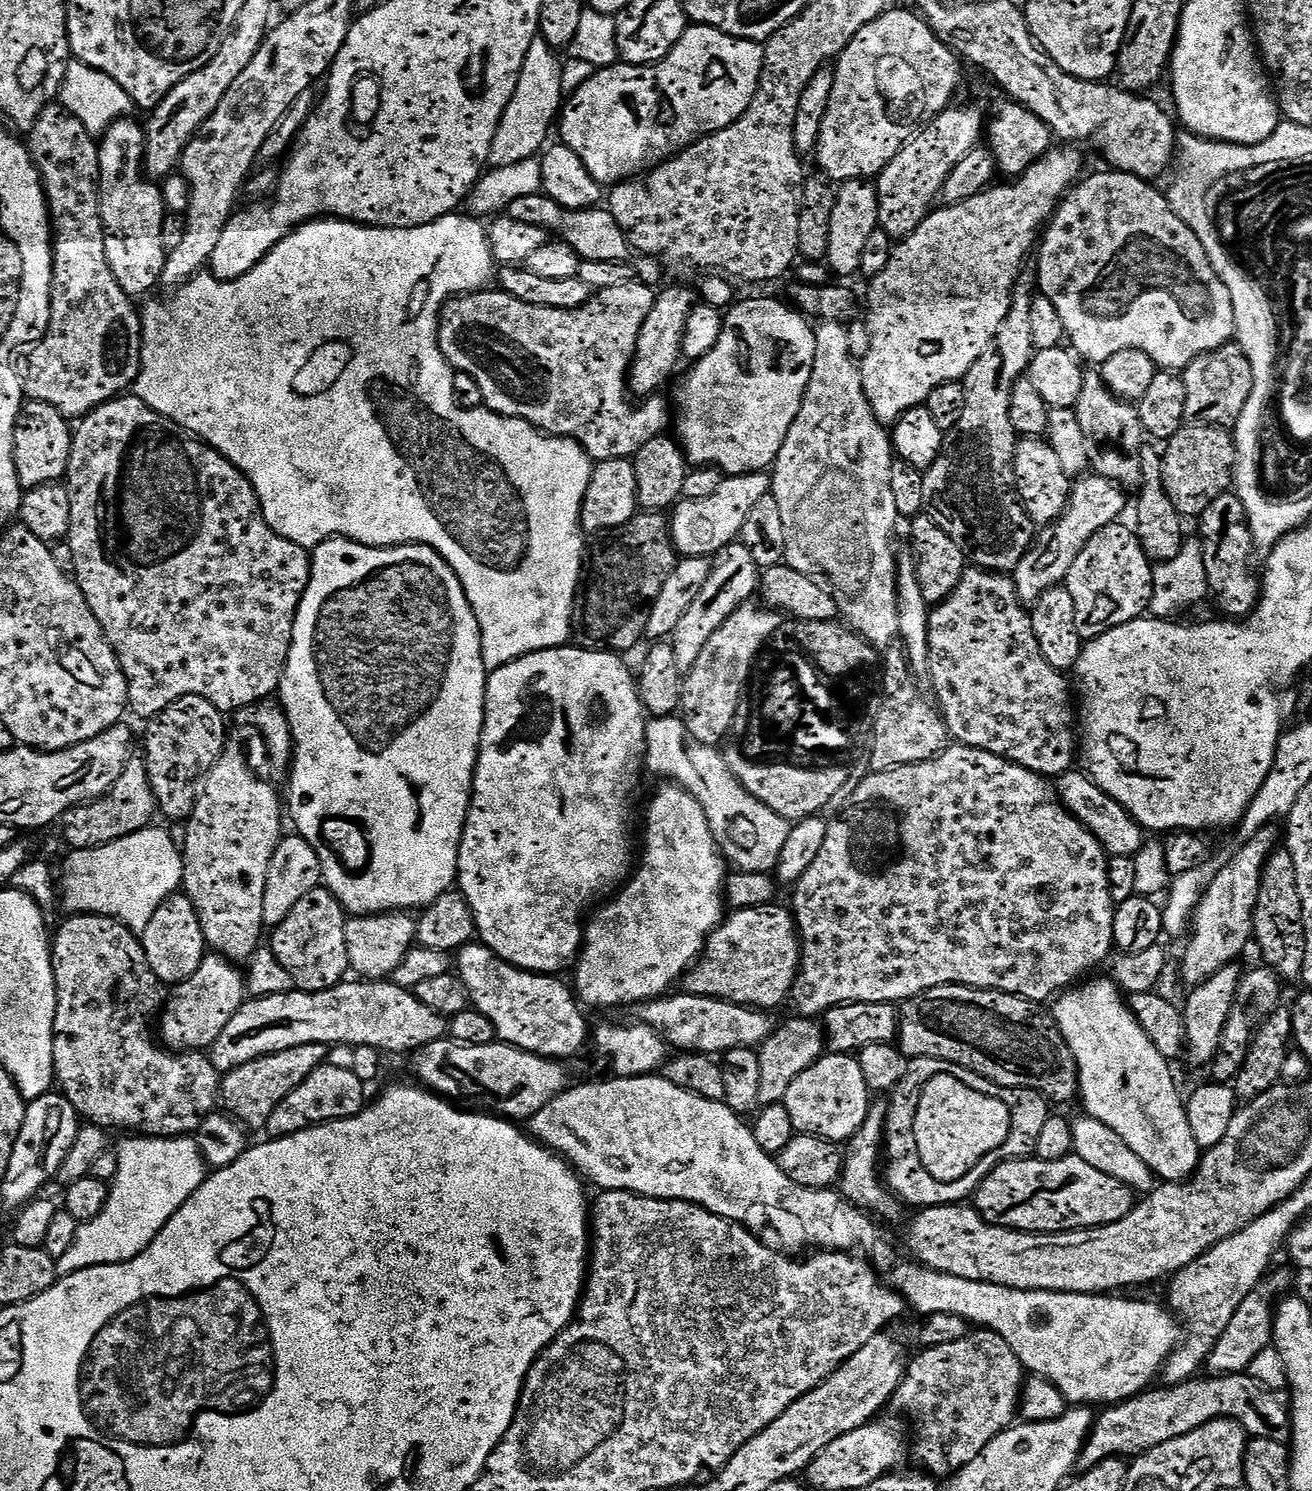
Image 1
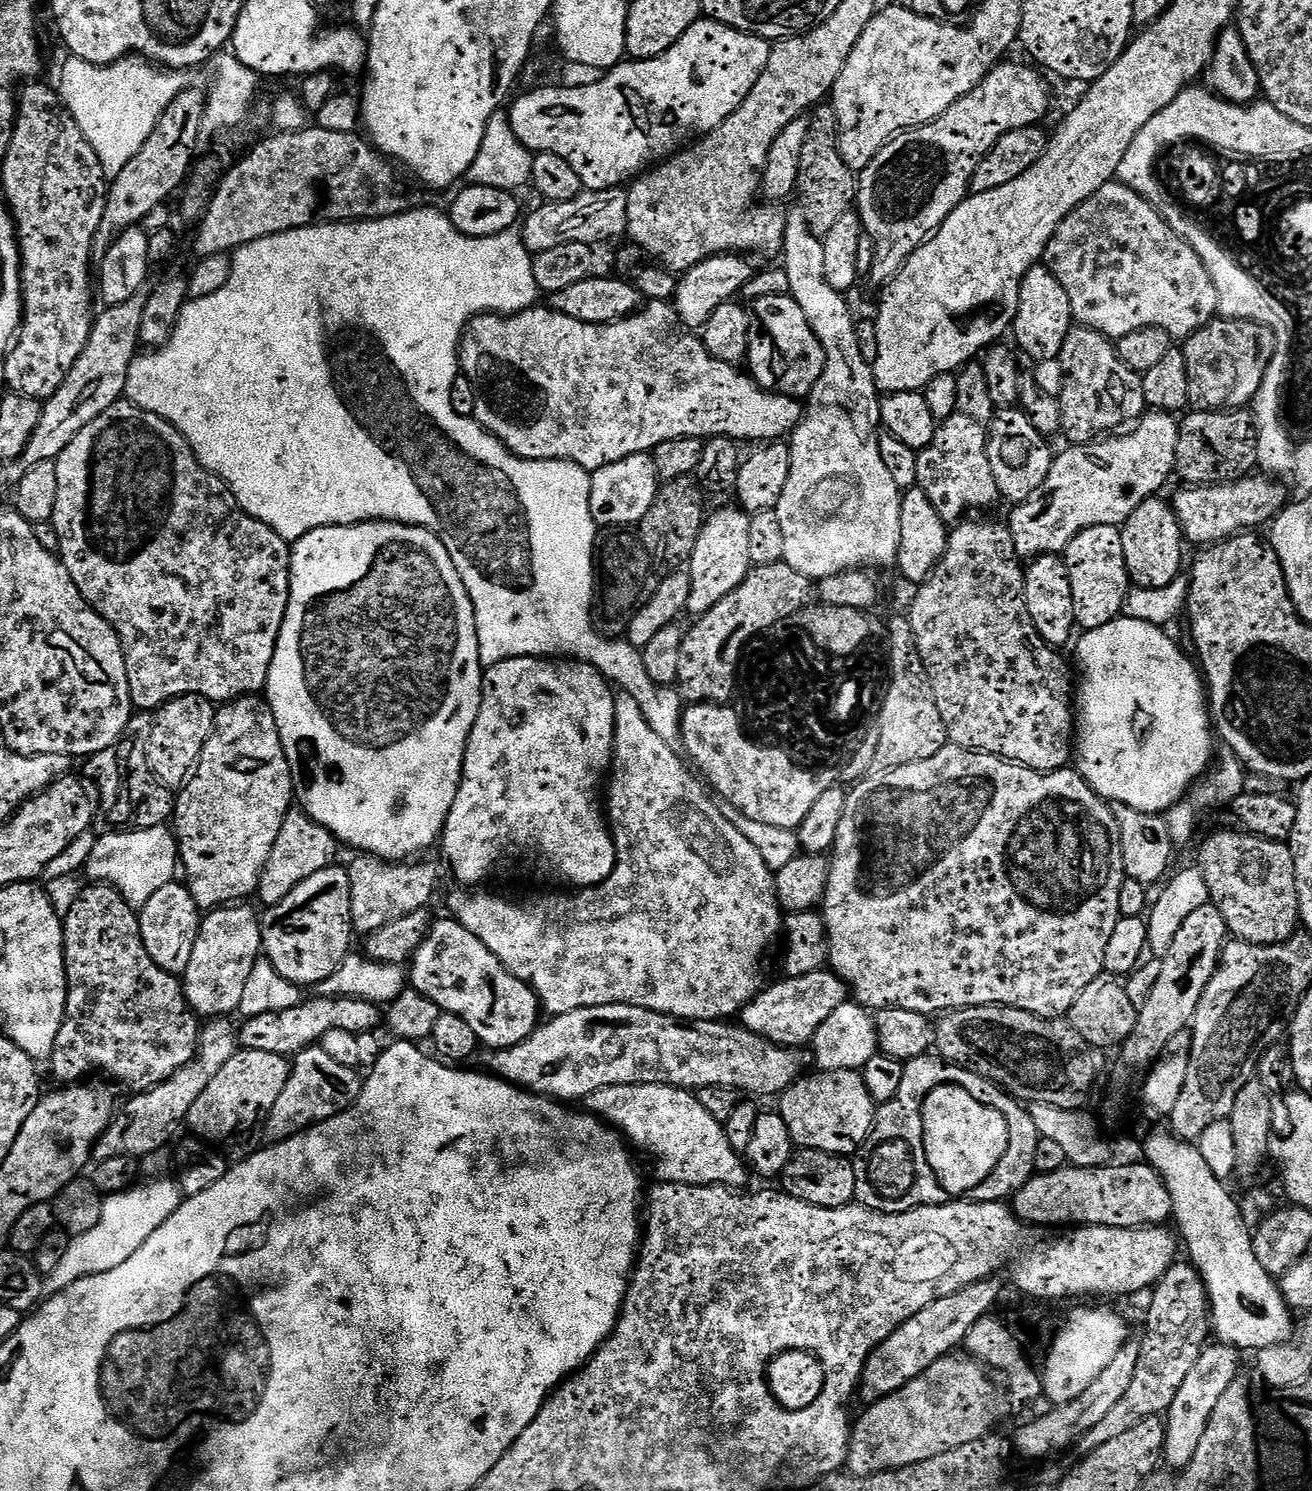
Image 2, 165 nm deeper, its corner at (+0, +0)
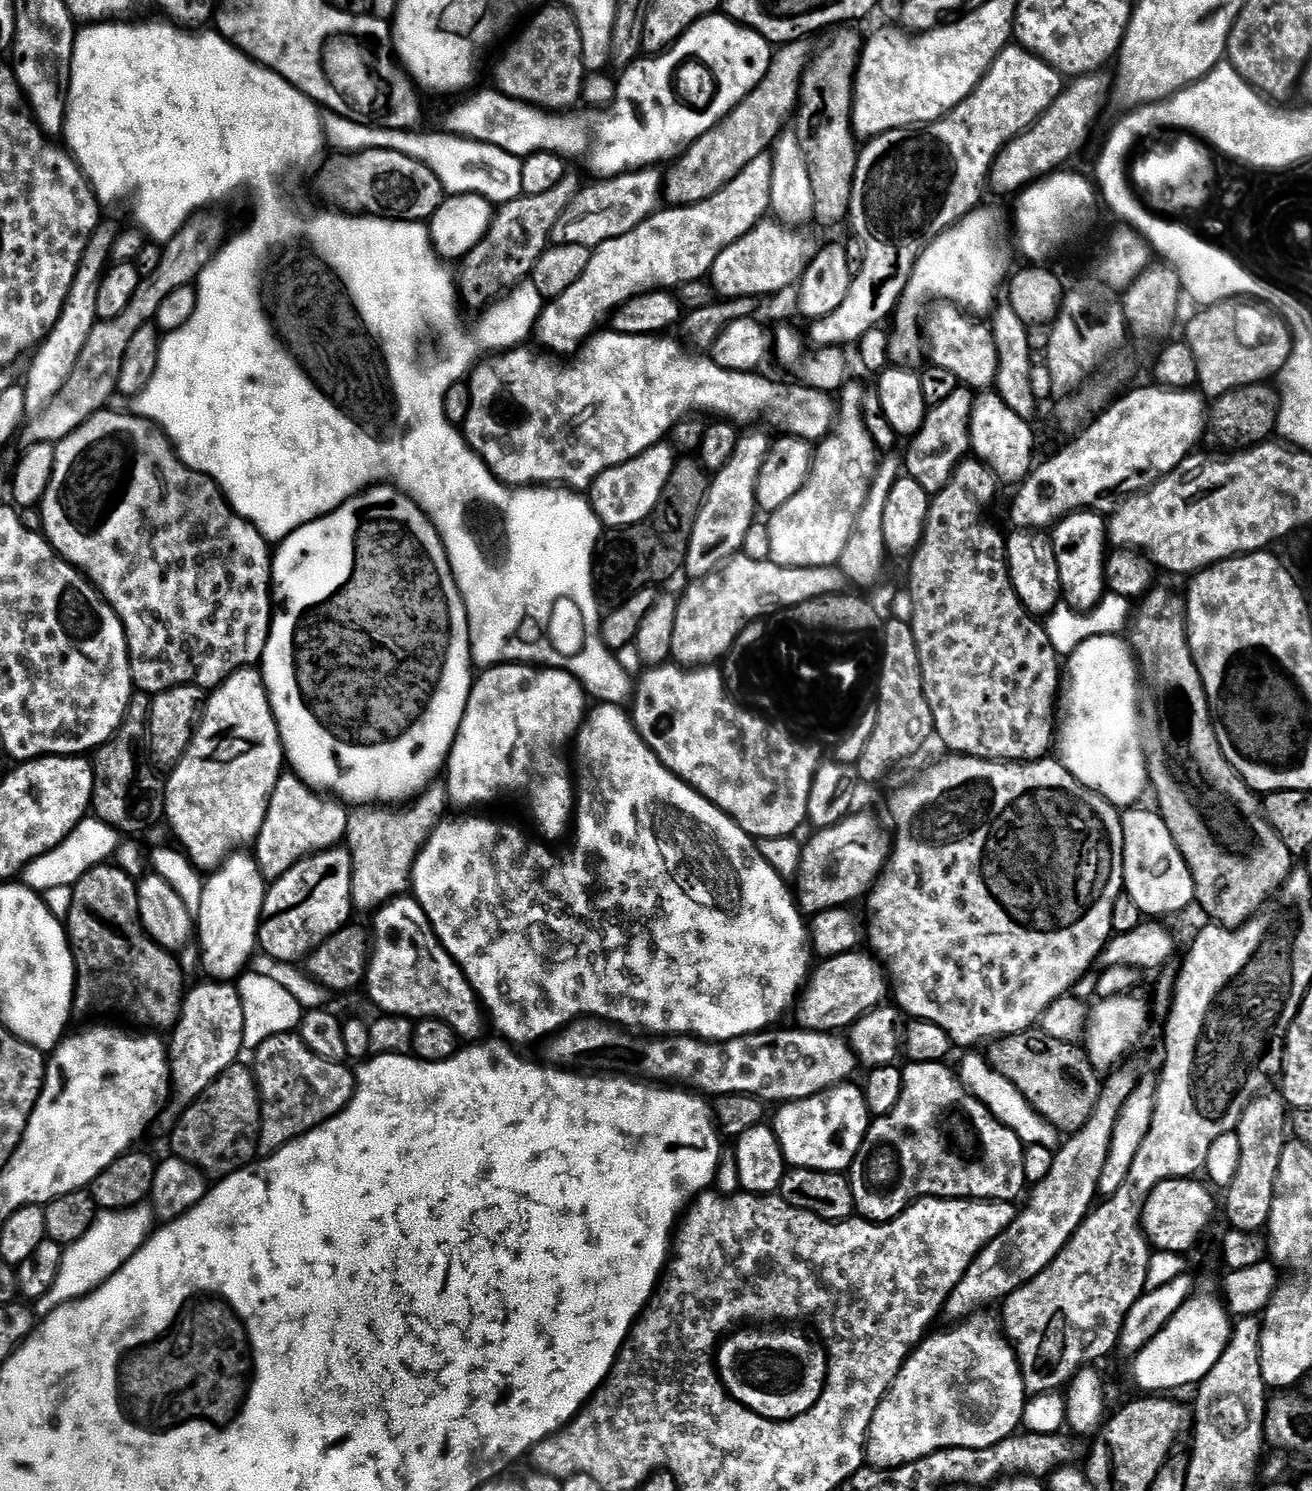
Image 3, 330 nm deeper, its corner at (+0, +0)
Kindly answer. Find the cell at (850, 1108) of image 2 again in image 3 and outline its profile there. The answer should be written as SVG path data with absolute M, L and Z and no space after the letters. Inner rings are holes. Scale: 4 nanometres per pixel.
M847 1082L838 1088L832 1088L829 1092L823 1092L817 1096L811 1096L805 1100L793 1100L785 1103L784 1108L776 1116L774 1127L776 1137L782 1146L784 1161L792 1168L809 1168L819 1172L843 1172L849 1171L848 1167L857 1160L865 1151L870 1127L870 1109L868 1099L863 1087L855 1088L855 1083Z

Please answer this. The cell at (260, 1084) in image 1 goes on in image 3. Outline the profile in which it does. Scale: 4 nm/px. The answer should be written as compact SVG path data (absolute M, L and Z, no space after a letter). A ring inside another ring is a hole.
M240 1062L233 1064L201 1096L195 1097L172 1132L172 1148L176 1151L173 1153L179 1159L196 1165L209 1178L223 1178L239 1168L249 1167L260 1152L260 1089L256 1086L253 1069L243 1068L242 1065Z

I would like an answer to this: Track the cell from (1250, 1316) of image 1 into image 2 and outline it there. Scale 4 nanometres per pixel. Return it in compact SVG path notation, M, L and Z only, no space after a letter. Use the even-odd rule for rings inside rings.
M1212 1342L1201 1352L1198 1362L1190 1369L1190 1374L1182 1381L1174 1402L1168 1408L1164 1420L1164 1447L1162 1460L1172 1470L1183 1470L1198 1450L1198 1442L1202 1442L1202 1434L1206 1434L1210 1414L1214 1414L1214 1406L1218 1406L1218 1398L1222 1398L1226 1386L1230 1386L1238 1378L1236 1370L1240 1366L1241 1353L1230 1344Z

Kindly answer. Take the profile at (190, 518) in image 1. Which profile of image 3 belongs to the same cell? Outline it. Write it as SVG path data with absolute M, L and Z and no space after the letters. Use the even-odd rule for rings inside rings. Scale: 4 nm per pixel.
M101 410L94 413L86 422L82 422L82 426L78 426L78 430L74 430L66 439L56 444L54 474L50 478L50 486L43 500L38 505L44 523L42 535L62 559L79 568L99 588L101 596L119 614L120 621L124 623L124 632L128 635L128 653L132 659L132 682L139 691L141 688L142 691L148 692L147 694L155 694L183 684L196 684L205 690L215 690L231 672L236 672L239 668L259 665L264 659L274 615L273 549L269 541L264 539L263 534L249 520L243 520L228 505L224 493L209 476L190 470L190 466L180 461L180 456L168 441L168 437L151 420L135 414L127 416L124 412L108 411Z

